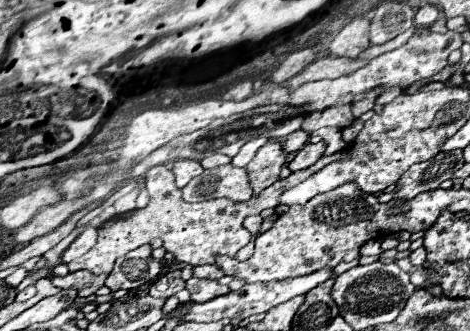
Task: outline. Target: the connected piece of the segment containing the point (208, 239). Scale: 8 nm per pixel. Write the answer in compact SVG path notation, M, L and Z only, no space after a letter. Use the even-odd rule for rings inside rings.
M347 150L337 152L333 156L323 156L317 164L293 172L289 178L277 180L275 184L271 184L269 188L265 188L261 194L253 196L247 202L233 202L227 198L217 198L217 200L201 200L195 204L187 204L181 198L181 190L175 186L173 180L173 172L167 170L165 166L155 166L151 168L145 178L147 178L147 192L149 192L149 204L141 210L133 210L121 216L111 218L109 222L105 222L99 230L97 230L97 244L83 254L81 258L73 260L69 264L69 270L89 270L93 274L109 274L113 270L113 264L117 258L125 256L127 252L153 242L155 238L163 240L163 246L167 252L175 254L175 258L183 264L191 264L191 266L199 266L199 264L215 264L215 258L225 254L225 256L235 256L245 244L249 244L251 234L243 228L243 220L247 216L253 214L261 214L267 208L275 208L277 206L277 198L281 192L297 186L299 182L303 182L305 178L313 176L317 170L325 168L331 162L337 162L341 158L345 158Z

